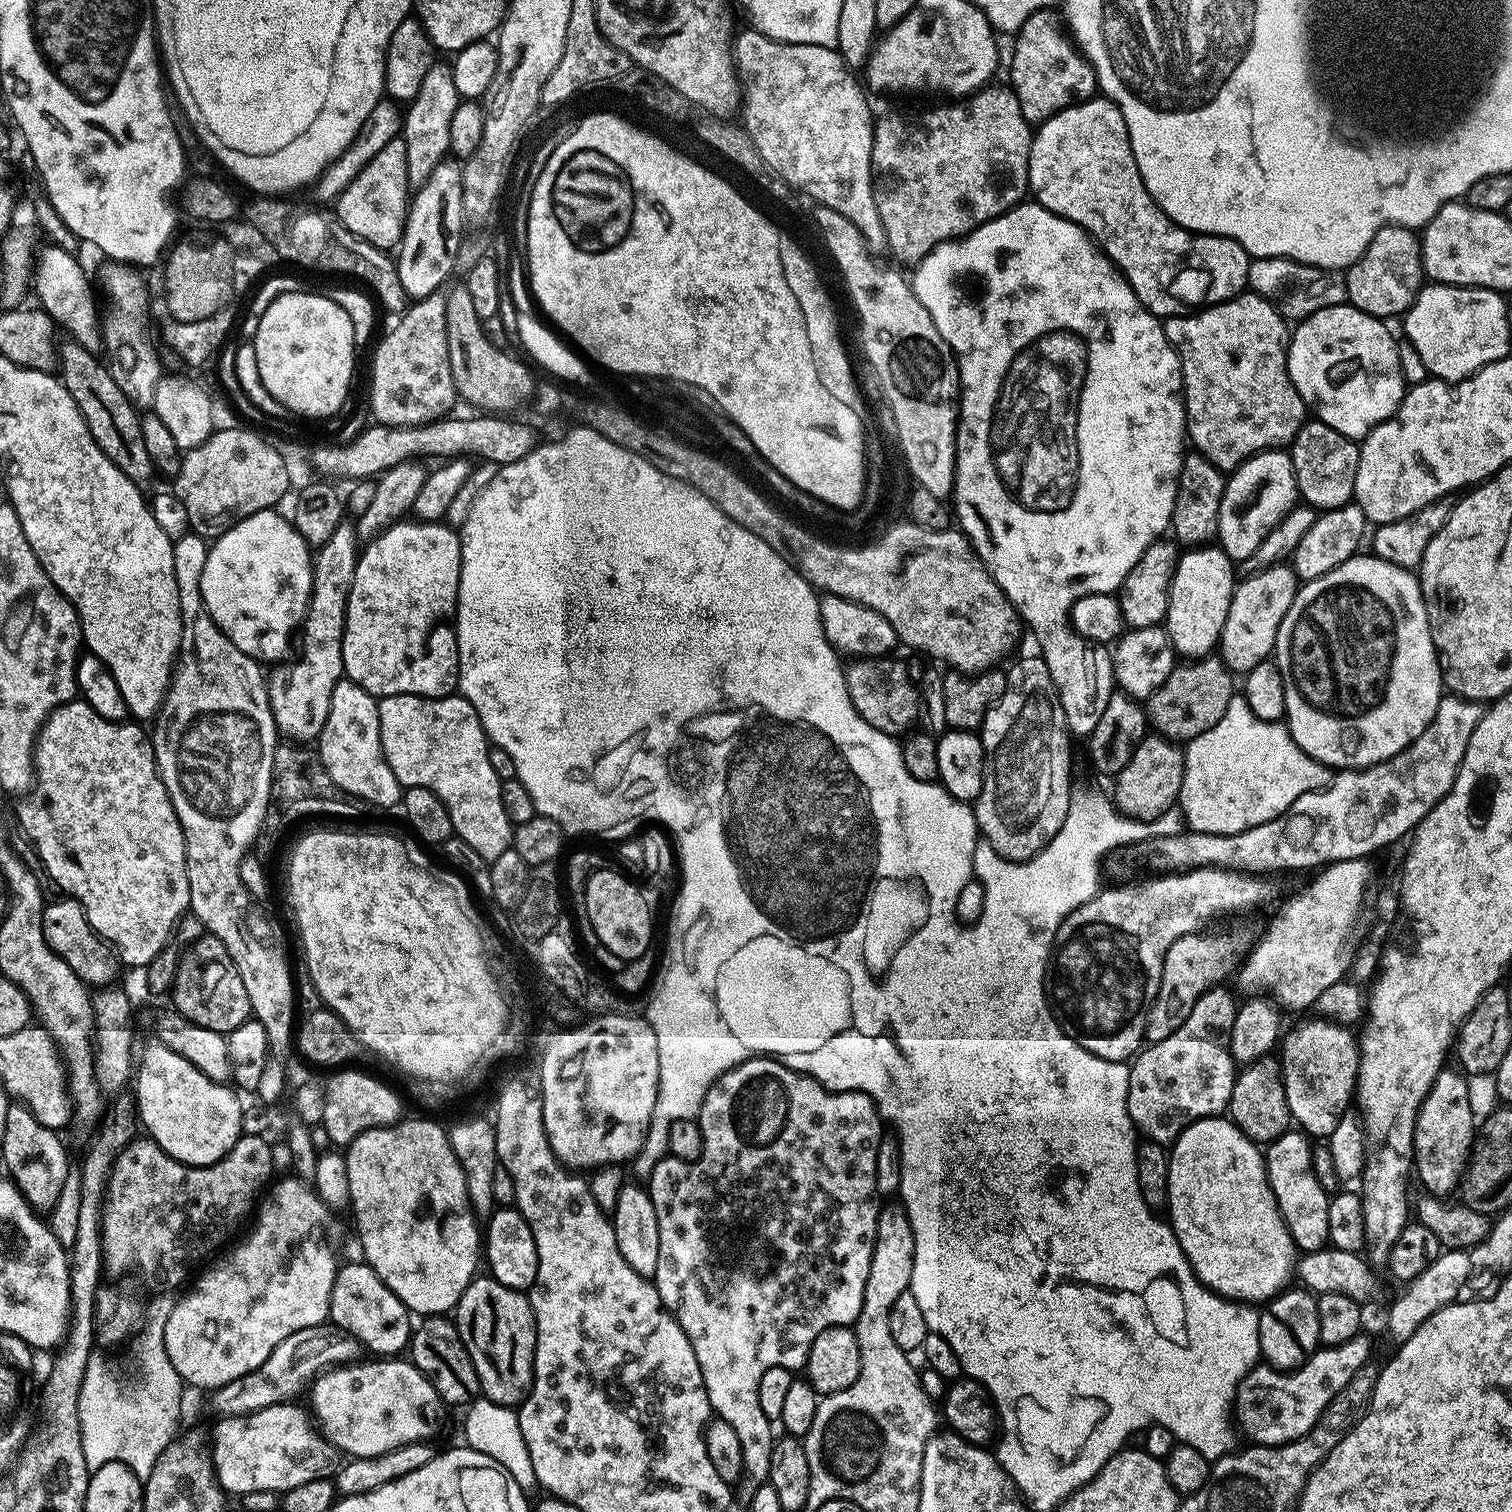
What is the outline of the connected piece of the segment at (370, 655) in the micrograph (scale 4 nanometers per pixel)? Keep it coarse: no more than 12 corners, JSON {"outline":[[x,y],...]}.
{"outline":[[395,522],[359,553],[344,676],[451,696],[460,533]]}

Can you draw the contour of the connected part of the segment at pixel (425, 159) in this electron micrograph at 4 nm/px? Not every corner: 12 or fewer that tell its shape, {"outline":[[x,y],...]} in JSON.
{"outline":[[433,63],[403,115],[409,189],[451,151],[462,98]]}

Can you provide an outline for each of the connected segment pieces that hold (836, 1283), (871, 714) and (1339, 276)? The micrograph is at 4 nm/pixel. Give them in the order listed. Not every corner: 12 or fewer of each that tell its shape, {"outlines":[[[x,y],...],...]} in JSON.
{"outlines":[[[776,1058],[646,1180],[654,1283],[768,1479],[758,1382],[855,1325],[886,1128]],[[853,659],[850,702],[896,738],[917,723],[920,693],[904,660]],[[1281,256],[1248,265],[1248,288],[1288,322],[1348,298],[1343,271]]]}

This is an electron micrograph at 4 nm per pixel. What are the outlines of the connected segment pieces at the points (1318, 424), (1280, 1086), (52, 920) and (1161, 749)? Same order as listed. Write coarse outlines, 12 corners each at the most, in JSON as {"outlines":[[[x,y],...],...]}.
{"outlines":[[[1315,418],[1290,445],[1299,499],[1341,508],[1360,444]],[[1275,1055],[1237,1071],[1226,1112],[1257,1146],[1293,1118]],[[71,898],[45,903],[42,934],[85,984],[116,980],[117,953]],[[1145,735],[1115,773],[1116,808],[1154,820],[1180,799],[1184,748]]]}

